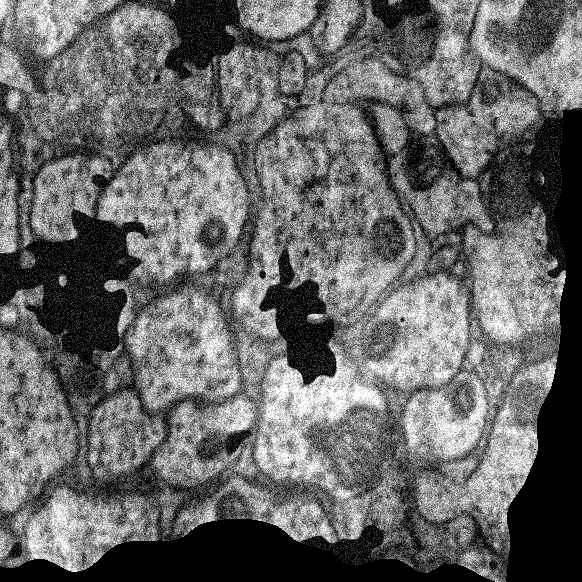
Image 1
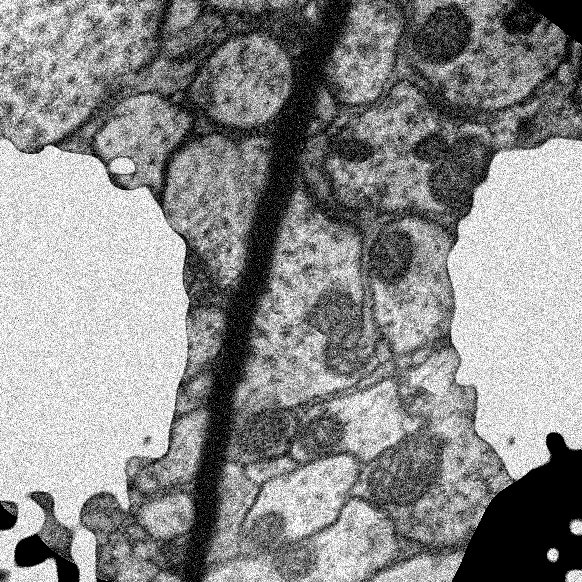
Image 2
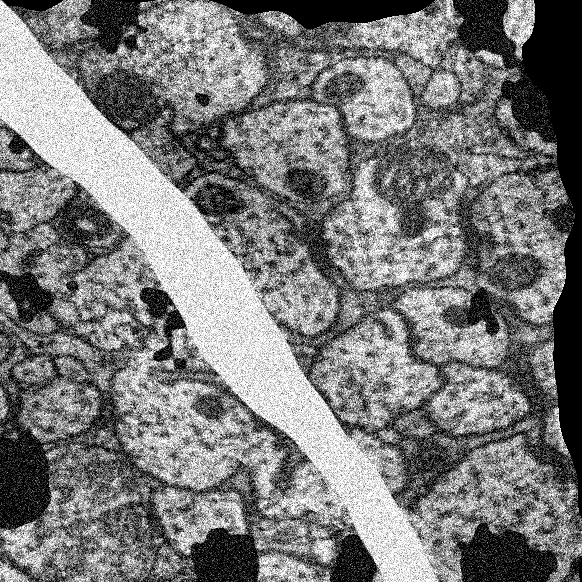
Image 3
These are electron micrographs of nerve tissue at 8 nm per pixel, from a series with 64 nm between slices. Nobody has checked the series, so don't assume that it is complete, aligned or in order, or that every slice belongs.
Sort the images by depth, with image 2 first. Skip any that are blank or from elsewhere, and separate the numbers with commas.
2, 3, 1

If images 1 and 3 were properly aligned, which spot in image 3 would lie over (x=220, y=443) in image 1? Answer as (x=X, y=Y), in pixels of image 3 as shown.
(x=448, y=309)

